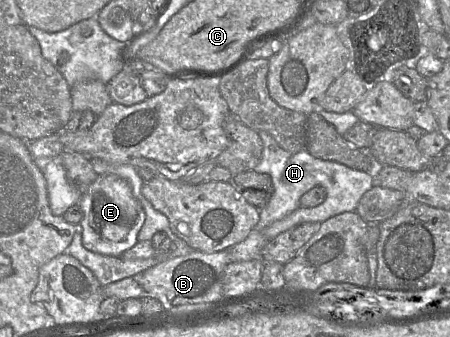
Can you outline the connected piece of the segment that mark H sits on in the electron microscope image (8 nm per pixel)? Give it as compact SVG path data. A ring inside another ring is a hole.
M257 131L263 142L263 151L260 162L254 170L258 173L268 174L271 177L273 192L268 203L259 209L259 221L249 235L240 243L227 250L230 253L231 262L250 261L261 258L261 250L267 243L262 230L273 222L280 220L295 211L300 223L322 223L330 217L344 212L356 210L361 197L375 185L375 171L364 172L355 170L345 165L321 160L312 156L306 149L290 153L282 149L274 138L265 131ZM315 186L321 186L326 190L326 199L323 203L312 208L300 207L300 198Z

